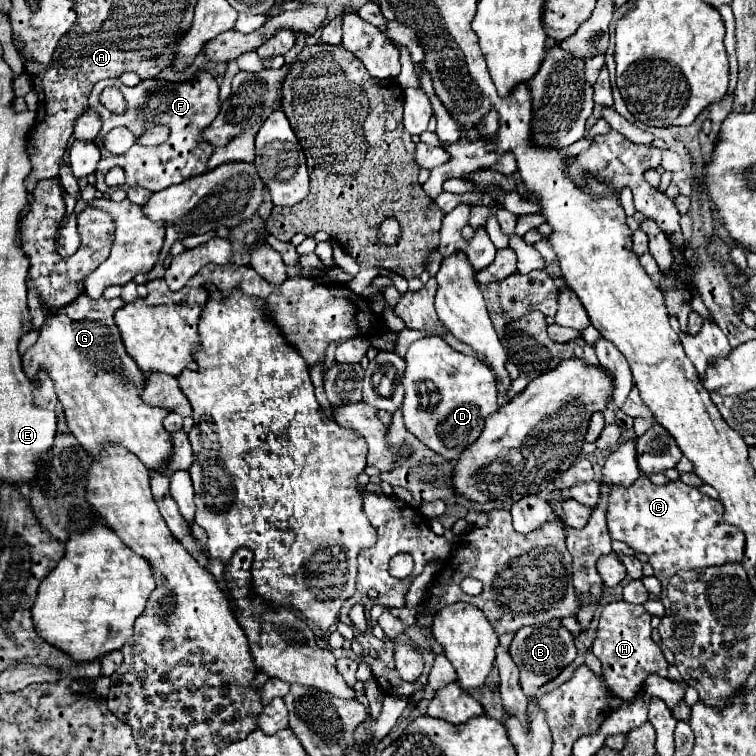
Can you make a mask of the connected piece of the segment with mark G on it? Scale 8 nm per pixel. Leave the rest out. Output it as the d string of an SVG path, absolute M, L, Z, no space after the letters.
M80 294L70 306L58 312L42 306L46 320L36 344L22 356L22 366L32 380L36 380L40 370L48 372L58 400L64 406L66 424L90 456L96 456L102 440L108 438L134 452L146 468L164 470L166 460L172 456L170 434L162 426L168 412L148 406L140 398L144 388L142 372L126 354L114 322L114 312L120 306L124 306L120 298L92 300L86 294Z

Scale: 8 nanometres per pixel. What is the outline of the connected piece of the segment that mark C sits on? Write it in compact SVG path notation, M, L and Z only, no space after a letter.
M642 476L630 488L614 486L608 498L606 520L610 536L626 542L636 552L644 552L654 568L654 576L658 580L666 580L678 570L742 562L744 532L736 530L736 526L728 526L722 514L724 506L720 506L720 500L702 494L694 486L680 480L656 486Z

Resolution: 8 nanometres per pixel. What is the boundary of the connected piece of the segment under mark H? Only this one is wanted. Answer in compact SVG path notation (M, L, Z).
M612 602L606 604L602 610L592 652L602 662L602 670L608 686L622 700L634 698L636 690L644 688L644 682L650 674L668 678L668 662L662 650L650 638L652 632L650 620L652 616L646 612L644 606L636 606L628 602Z

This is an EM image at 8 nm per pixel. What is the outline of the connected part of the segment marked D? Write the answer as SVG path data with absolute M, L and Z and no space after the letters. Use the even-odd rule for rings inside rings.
M426 336L410 344L404 360L404 426L422 444L452 462L480 436L484 420L498 410L496 378L478 358L452 350L438 336Z

